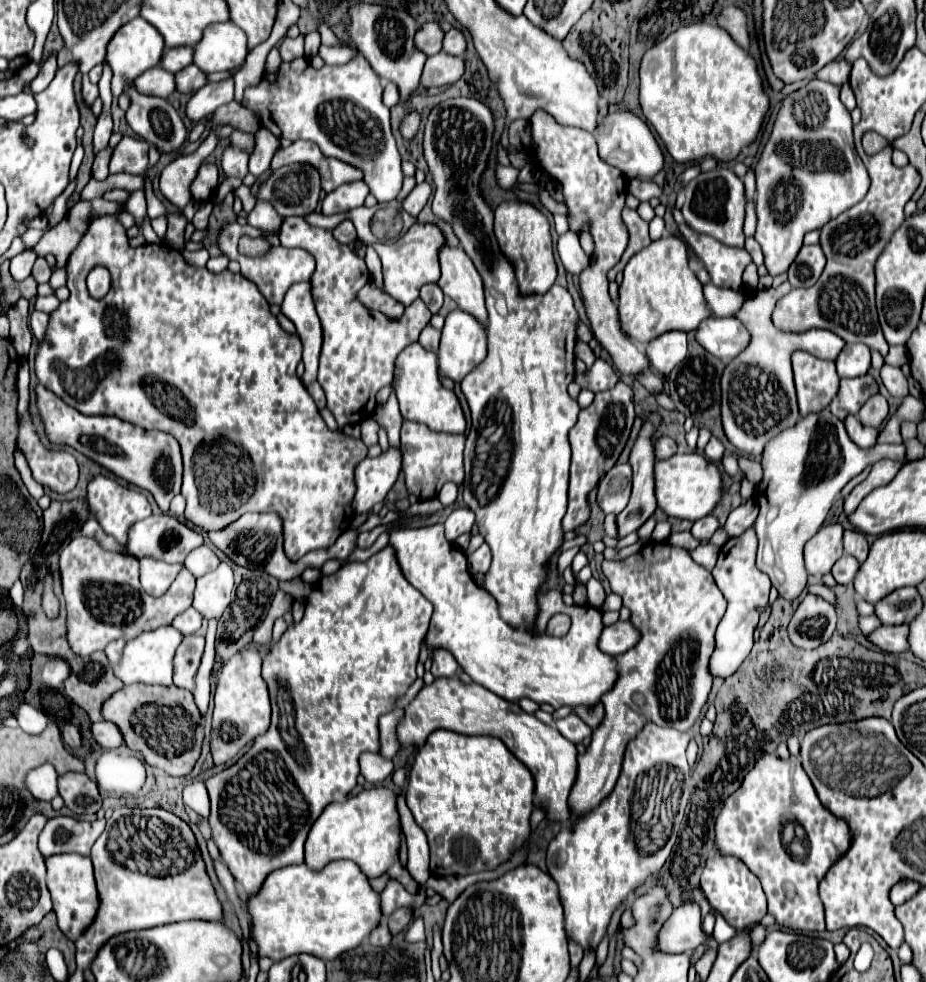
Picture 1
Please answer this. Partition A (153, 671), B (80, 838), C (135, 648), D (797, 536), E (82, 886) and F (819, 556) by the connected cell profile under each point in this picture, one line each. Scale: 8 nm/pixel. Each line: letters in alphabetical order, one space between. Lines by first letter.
A C
B
D
E
F

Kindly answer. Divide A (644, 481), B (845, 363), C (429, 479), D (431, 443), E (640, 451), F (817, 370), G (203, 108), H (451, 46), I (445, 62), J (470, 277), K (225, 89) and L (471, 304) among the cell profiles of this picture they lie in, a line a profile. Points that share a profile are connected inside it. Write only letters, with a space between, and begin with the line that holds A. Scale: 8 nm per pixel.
A E
B
C D
F
G K
H
I
J L

